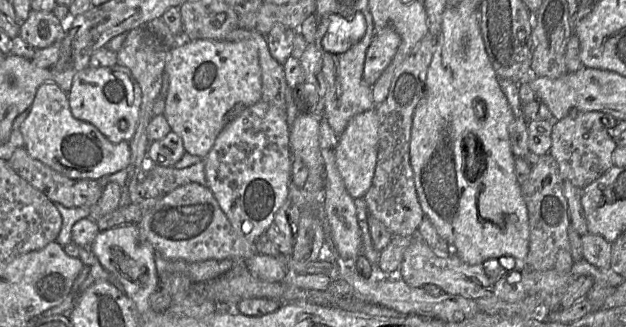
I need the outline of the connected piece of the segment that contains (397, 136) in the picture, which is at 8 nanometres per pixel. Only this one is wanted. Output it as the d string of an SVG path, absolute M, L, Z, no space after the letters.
M429 32L422 38L395 70L386 99L376 105L379 121L378 158L373 181L364 200L368 213L379 220L393 236L416 236L424 218L410 164L410 139L413 115L424 96L425 81L434 53L435 40Z

